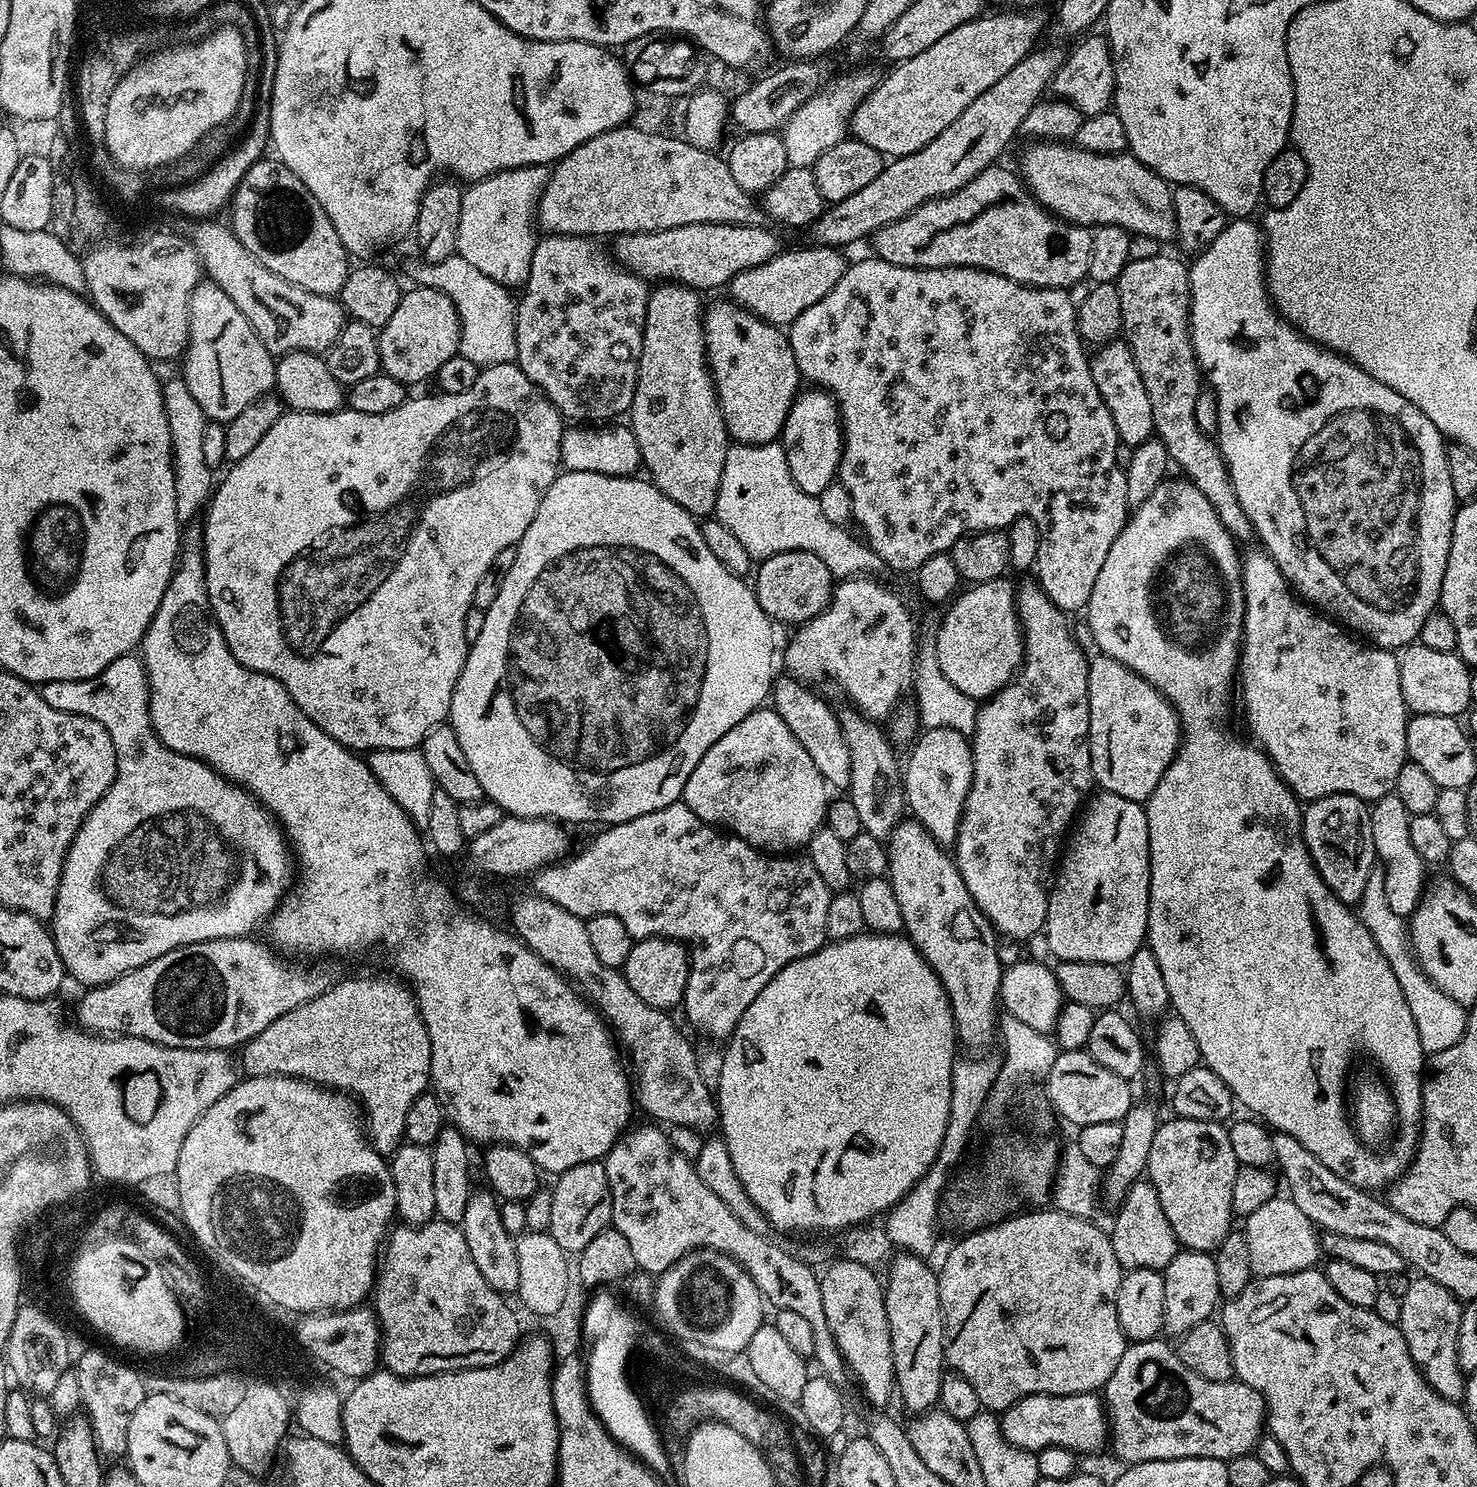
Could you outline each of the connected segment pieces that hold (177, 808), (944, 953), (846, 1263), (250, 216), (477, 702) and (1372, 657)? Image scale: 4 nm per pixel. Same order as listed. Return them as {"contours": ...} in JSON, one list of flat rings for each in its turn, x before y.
{"contours":[[[129,654,127,656,123,656,122,658,118,658,114,662,110,662,110,666,106,666,106,670,102,670,102,674,98,674,94,678,90,678,89,680,67,680,66,682,46,682,39,689,40,697,44,700,50,700,53,702,68,702,64,700,73,700,73,705,76,706,84,706,80,704,88,704,88,708,86,707,87,715,92,716,99,724,102,726,106,726,106,730,110,734,110,742,114,742,114,754,116,755,116,777,114,778,114,782,110,786,110,790,106,790,106,794,102,794,102,798,100,799,95,806,91,808,88,812,87,816,84,817,84,821,82,822,82,826,78,830,78,834,74,838,74,842,71,846,68,847,68,853,66,854,66,858,64,859,64,869,62,870,62,874,60,875,60,885,58,886,58,894,56,895,56,908,52,912,50,917,50,931,52,937,54,938,54,942,58,946,58,954,62,958,62,962,64,963,65,973,69,977,72,976,77,980,78,983,84,984,83,986,95,986,98,984,108,984,112,980,116,980,122,974,126,974,130,970,134,970,135,968,141,968,142,966,146,966,146,962,154,962,154,958,162,958,162,954,166,954,170,950,174,950,175,948,181,948,182,946,186,946,187,944,193,944,194,942,202,942,203,940,217,940,218,938,234,938,235,936,248,936,252,934,256,927,263,925,265,921,267,921,268,917,272,915,273,912,276,911,276,907,280,905,281,900,284,899,286,893,289,891,290,883,288,884,288,860,290,864,290,844,286,839,279,823,274,822,274,817,271,812,268,811,267,808,264,807,263,804,260,803,259,800,256,799,255,796,244,791,243,788,232,783,231,780,227,780,226,777,221,776,219,772,215,772,211,766,209,766,206,762,202,762,198,758,194,758,193,756,183,756,182,754,178,754,174,750,170,750,165,746,164,743,158,739,156,736,156,732,152,728,152,713,149,711,147,707,144,708,136,708,136,700,144,700,147,701,150,696,150,689,148,686,148,672,144,668,144,661,141,659,139,655]],[[916,819,901,820,888,837,886,847,888,850,886,877,898,900,904,924,903,931,913,946,920,951,922,958,926,958,934,974,938,974,952,1007,959,1043,963,1047,965,1044,969,1048,969,1053,983,1053,991,1049,988,1047,991,1046,992,1039,995,1041,998,1036,998,997,1002,971,1000,948,996,945,998,933,982,914,982,910,978,910,974,898,970,898,970,890,966,890,966,882,962,882,962,874,955,859,949,853,948,856,944,853,947,851]],[[835,1259,823,1269,820,1276,822,1307,826,1310,826,1322,834,1334,834,1342,842,1354,848,1371,860,1383,864,1396,872,1404,884,1404,894,1396,894,1358,890,1350,890,1326,886,1322,886,1302,881,1277,856,1261]],[[265,158,254,162,250,170,244,172,242,182,236,188,230,201,232,233,242,242,242,246,266,270,278,274,278,278,286,278,294,286,302,286,302,290,310,290,310,294,322,294,335,297,346,282,350,271,350,257,342,246,342,238,338,238,338,230,334,230,334,222,326,218,326,210,318,206,314,194,302,186,302,182,286,165,275,158]],[[561,471,555,482,544,491,542,502,534,514,534,522,530,522,526,534,522,534,519,544,515,547,514,566,510,566,504,572,504,581,498,590,498,598,494,598,492,605,485,611,482,634,478,634,478,638,471,641,468,657,462,666,462,674,458,678,454,690,450,725,454,734,457,735,462,753,466,754,474,778,478,778,478,782,482,786,485,797,499,806,502,812,509,816,525,816,526,818,538,818,539,820,547,818,557,822,567,822,569,825,596,823,600,824,596,826,611,826,622,822,630,822,634,818,638,818,642,814,650,814,654,810,662,810,666,806,677,803,683,797,686,782,690,778,694,766,698,766,702,754,706,754,706,750,710,750,710,746,714,746,714,742,718,742,718,738,722,738,722,734,726,734,726,730,738,726,738,722,742,722,742,718,746,718,746,714,756,711,769,699,774,679,772,655,776,652,776,640,772,637,774,622,762,610,760,603,757,602,755,591,749,585,747,588,741,577,730,574,730,570,726,570,726,566,722,566,722,562,718,562,718,558,714,558,714,554,710,554,705,540,702,539,702,530,697,517,691,516,686,510,682,510,682,506,678,506,678,502,666,498,666,494,662,494,662,490,658,490,651,479,636,479,632,476,607,476,597,472]],[[1262,550,1243,553,1242,581,1244,583,1244,625,1242,639,1238,645,1238,696,1240,694,1244,699,1244,716,1248,719,1249,730,1252,731,1251,739,1264,749,1276,773,1283,778,1286,786,1301,802,1321,800,1338,794,1350,794,1358,797,1359,800,1373,802,1391,793,1396,786,1398,770,1402,770,1402,766,1408,760,1406,730,1410,719,1409,710,1404,705,1402,698,1400,661,1397,653,1387,648,1369,646,1367,643,1361,642,1355,635,1345,631,1337,621,1321,614,1317,609,1305,603,1303,599,1297,598,1288,581,1284,579,1284,575,1280,573,1279,566,1274,563,1271,556]]]}

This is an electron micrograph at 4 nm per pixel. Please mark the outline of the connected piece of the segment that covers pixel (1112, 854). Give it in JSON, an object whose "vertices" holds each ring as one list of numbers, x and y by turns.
{"vertices":[[1097,791,1083,805,1071,832,1072,841,1069,844,1067,841,1050,884,1042,936,1048,939,1048,948,1056,955,1057,961,1102,962,1123,966,1145,943,1148,935,1150,830,1145,805,1130,798,1118,798,1118,794]]}

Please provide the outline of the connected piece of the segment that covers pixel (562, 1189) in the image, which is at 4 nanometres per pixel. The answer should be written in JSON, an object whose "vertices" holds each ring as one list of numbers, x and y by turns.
{"vertices":[[598,1160,582,1162,559,1173,555,1180,556,1185,550,1188,552,1201,547,1233,554,1238,554,1242,558,1242,565,1254,579,1254,586,1242,598,1238,598,1234,602,1234,602,1230,609,1228,612,1222,610,1182,606,1178,605,1166]]}

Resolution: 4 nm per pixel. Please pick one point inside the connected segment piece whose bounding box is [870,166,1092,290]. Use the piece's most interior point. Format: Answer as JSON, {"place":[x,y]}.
{"place":[994,223]}

